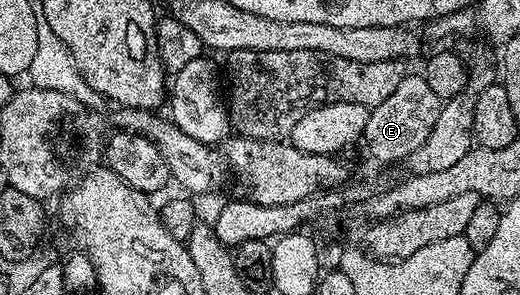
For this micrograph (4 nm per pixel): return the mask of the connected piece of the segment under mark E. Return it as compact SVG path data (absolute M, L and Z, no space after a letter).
M409 73L385 102L373 106L364 128L363 144L382 163L403 162L425 144L434 129L442 106L441 96L433 91L421 74Z

